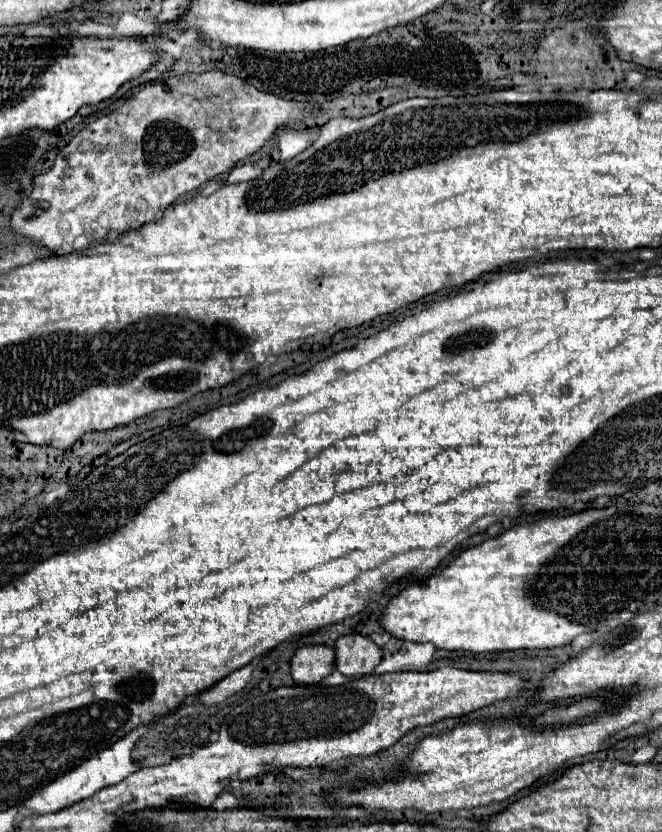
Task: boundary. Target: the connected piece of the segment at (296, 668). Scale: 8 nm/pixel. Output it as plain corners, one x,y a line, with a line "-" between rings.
322,644
300,646
290,658
290,674
294,682
318,684
334,670
334,650

